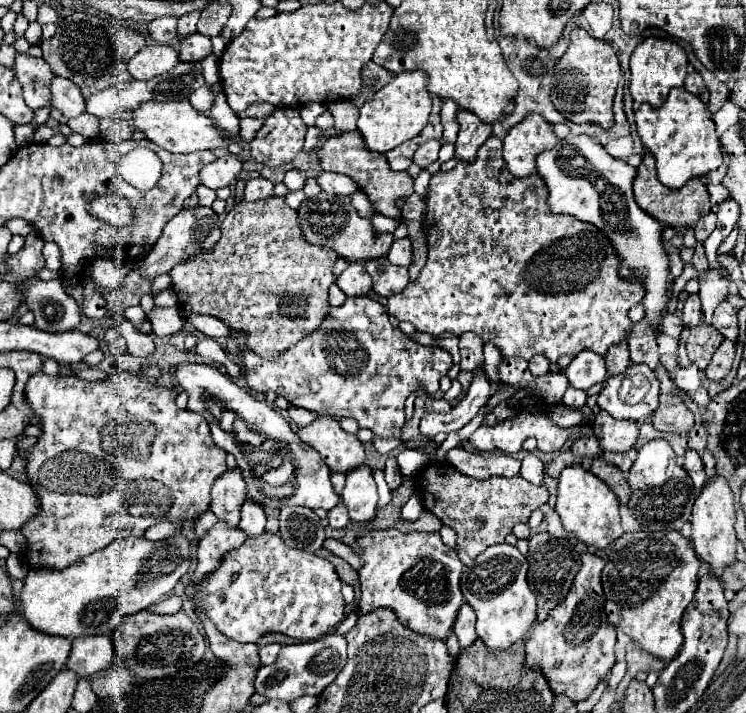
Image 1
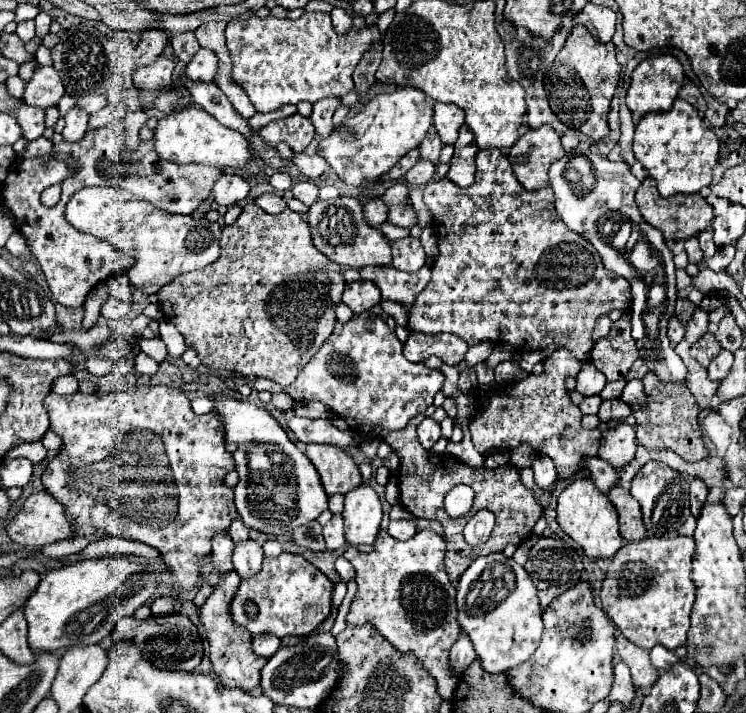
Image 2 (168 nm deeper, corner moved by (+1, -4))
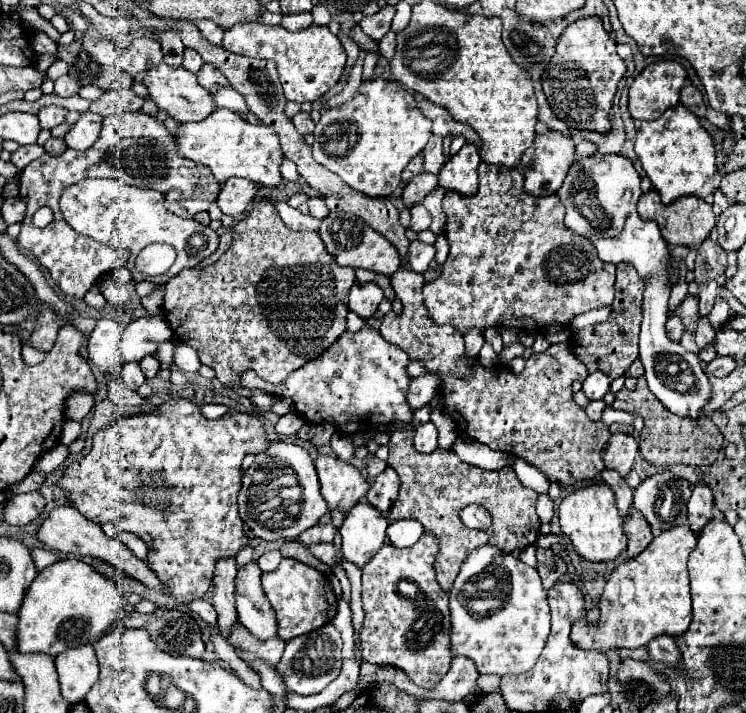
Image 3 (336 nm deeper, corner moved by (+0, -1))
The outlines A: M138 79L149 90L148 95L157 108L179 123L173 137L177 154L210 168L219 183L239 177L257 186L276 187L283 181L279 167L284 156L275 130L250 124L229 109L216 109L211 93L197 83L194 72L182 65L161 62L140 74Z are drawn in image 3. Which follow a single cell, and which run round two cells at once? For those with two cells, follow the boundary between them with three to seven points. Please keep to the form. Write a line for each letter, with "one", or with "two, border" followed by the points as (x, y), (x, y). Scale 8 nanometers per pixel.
A: two, border (215, 108), (201, 120), (179, 123)

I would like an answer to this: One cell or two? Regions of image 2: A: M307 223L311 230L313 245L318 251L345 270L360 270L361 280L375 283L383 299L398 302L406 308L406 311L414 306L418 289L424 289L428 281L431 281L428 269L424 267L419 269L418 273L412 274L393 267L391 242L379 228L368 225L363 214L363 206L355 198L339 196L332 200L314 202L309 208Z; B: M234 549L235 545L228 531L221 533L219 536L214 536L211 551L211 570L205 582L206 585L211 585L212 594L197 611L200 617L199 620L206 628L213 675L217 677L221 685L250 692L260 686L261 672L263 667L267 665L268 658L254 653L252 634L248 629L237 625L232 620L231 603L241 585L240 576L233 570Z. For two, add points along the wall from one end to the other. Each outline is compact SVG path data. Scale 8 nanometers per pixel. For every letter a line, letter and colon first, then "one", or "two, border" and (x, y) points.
A: two, border (391, 264), (381, 267), (367, 265), (360, 270)
B: two, border (233, 570), (225, 573), (220, 578), (220, 582), (212, 588)

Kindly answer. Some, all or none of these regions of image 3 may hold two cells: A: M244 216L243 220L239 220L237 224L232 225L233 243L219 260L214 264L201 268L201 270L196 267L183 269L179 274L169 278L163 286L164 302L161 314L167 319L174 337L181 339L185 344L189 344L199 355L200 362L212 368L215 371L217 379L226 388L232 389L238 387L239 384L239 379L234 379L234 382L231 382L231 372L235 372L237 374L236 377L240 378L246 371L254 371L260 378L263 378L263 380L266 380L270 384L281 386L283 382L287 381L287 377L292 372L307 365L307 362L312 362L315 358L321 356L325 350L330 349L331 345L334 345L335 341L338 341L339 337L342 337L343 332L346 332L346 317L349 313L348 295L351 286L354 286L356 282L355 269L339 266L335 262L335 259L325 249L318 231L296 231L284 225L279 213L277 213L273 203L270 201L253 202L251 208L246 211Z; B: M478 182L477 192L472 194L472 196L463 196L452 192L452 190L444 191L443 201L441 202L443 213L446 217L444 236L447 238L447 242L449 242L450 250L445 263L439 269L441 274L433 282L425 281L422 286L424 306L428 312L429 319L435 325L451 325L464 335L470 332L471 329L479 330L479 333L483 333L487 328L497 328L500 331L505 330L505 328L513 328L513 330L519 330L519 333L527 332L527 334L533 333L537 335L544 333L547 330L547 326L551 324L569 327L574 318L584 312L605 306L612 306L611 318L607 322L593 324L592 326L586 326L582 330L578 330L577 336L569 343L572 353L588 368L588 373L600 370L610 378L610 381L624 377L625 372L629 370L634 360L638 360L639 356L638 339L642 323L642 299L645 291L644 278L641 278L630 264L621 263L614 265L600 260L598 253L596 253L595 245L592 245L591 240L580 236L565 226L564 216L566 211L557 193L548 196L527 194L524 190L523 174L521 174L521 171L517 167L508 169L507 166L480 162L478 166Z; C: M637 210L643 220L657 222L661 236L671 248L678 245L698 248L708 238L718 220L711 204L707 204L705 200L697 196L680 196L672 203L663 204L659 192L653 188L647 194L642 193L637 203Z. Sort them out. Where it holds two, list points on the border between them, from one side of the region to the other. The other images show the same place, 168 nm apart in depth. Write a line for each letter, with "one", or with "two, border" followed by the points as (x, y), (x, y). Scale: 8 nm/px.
A: one
B: two, border (616, 265), (613, 285), (615, 295), (610, 305)
C: one

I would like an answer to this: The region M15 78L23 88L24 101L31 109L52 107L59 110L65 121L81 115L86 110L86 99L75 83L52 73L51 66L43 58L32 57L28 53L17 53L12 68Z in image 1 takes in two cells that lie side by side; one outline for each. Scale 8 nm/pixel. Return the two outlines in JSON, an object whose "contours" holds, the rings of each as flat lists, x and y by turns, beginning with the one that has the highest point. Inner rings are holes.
{"contours":[[[26,52,17,53,12,70,23,88,27,106,34,110,50,107,48,82,54,74,51,66,43,58,32,57]],[[52,75,48,82,50,107,59,110,65,121,81,115,86,110,86,99,75,83,65,77]]]}

